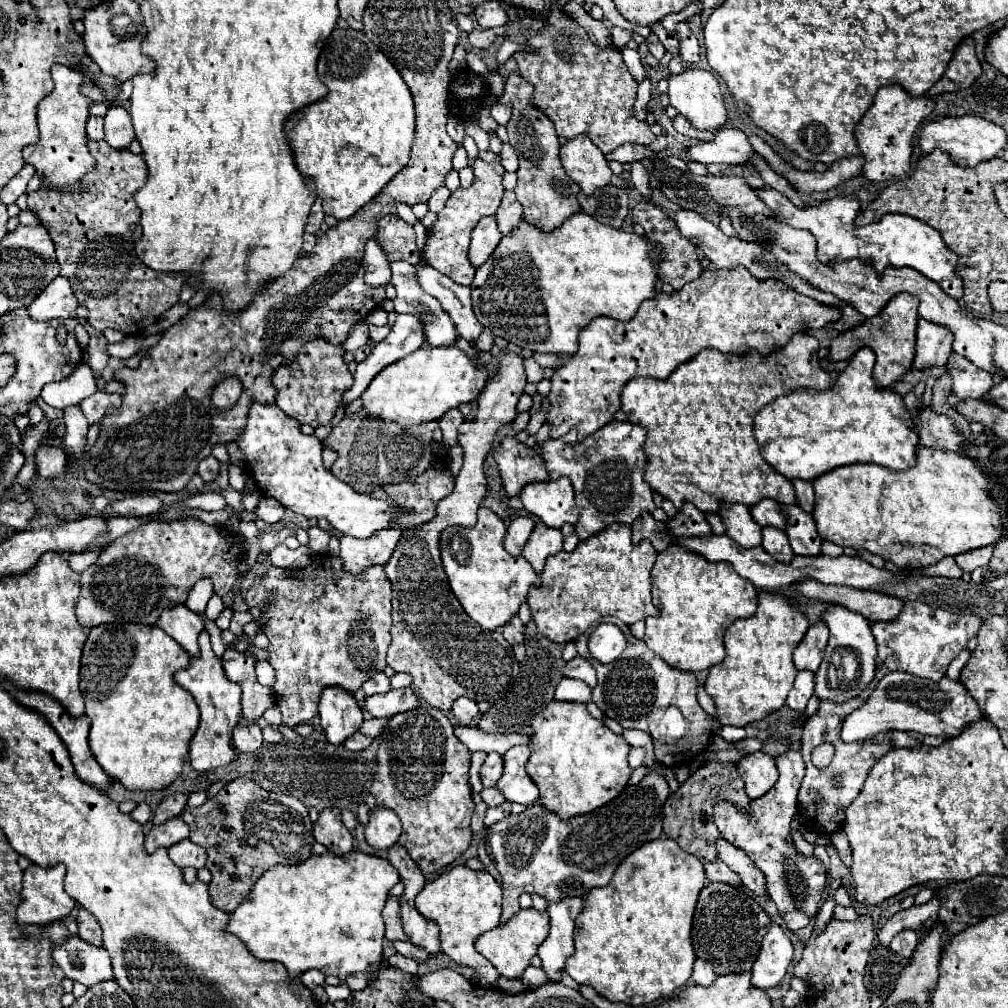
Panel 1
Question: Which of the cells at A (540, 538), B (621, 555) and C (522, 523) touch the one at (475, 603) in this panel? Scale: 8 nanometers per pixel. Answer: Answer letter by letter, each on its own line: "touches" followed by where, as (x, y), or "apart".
A: touches (530, 564)
B: touches (534, 586)
C: touches (503, 544)

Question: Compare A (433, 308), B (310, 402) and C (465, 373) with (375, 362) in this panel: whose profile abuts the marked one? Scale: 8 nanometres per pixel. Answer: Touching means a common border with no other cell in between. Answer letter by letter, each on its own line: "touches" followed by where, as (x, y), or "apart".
A: touches (419, 320)
B: touches (346, 389)
C: touches (388, 366)

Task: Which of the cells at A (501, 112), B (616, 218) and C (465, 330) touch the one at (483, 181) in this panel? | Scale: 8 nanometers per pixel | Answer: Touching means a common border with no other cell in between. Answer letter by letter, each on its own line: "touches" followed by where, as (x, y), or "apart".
A: apart
B: apart
C: touches (446, 276)

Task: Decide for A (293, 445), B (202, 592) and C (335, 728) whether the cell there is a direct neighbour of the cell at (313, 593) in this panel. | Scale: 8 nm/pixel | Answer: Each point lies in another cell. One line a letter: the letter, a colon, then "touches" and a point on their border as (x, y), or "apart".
A: apart
B: apart
C: touches (331, 686)

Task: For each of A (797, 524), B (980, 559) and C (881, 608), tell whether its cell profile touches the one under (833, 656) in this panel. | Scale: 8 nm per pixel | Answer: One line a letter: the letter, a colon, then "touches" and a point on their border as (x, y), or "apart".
A: apart
B: apart
C: touches (854, 612)

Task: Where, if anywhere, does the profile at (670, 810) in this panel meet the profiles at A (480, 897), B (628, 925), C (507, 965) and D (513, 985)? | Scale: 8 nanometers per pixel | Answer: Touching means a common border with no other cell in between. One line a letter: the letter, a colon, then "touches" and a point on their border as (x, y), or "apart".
A: apart
B: touches (682, 848)
C: apart
D: apart

